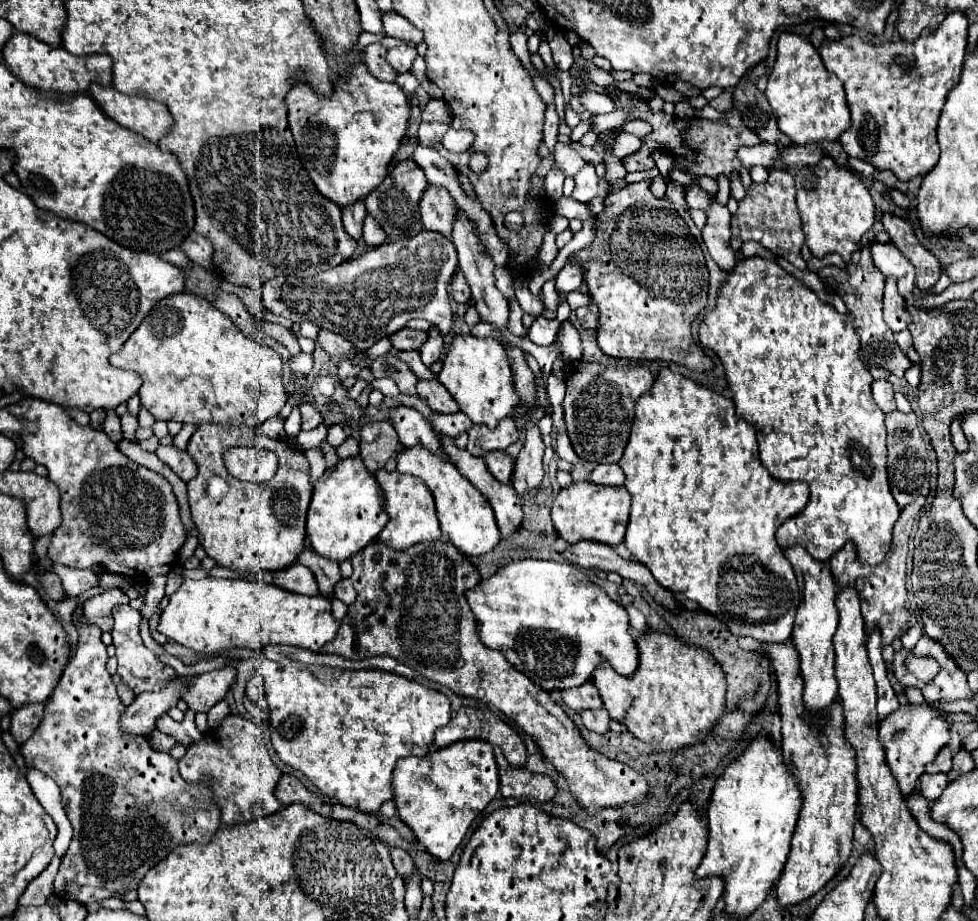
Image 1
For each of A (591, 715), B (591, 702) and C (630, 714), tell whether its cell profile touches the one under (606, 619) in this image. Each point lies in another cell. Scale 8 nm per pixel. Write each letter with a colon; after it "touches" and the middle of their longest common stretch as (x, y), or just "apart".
A: apart
B: touches (576, 686)
C: touches (615, 669)

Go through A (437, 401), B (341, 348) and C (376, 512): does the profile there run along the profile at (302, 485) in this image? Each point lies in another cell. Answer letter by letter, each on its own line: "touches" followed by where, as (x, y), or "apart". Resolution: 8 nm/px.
A: apart
B: apart
C: touches (306, 514)

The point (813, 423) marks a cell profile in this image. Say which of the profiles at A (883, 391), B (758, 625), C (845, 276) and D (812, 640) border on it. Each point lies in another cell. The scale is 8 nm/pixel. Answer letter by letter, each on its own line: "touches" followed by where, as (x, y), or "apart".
A: touches (874, 400)
B: touches (771, 473)
C: touches (859, 340)
D: touches (807, 552)

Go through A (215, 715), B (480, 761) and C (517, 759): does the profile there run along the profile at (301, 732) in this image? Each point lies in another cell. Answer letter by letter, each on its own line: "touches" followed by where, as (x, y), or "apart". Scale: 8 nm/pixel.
A: apart
B: touches (397, 761)
C: touches (440, 727)

